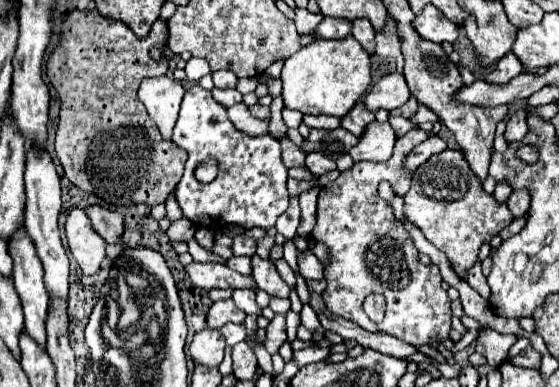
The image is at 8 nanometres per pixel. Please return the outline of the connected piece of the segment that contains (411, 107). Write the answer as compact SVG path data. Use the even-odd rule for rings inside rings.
M409 98L401 108L397 108L397 110L391 110L389 114L391 116L403 116L403 118L411 118L415 112L417 112L417 106L419 106L419 102L415 100L415 98Z

